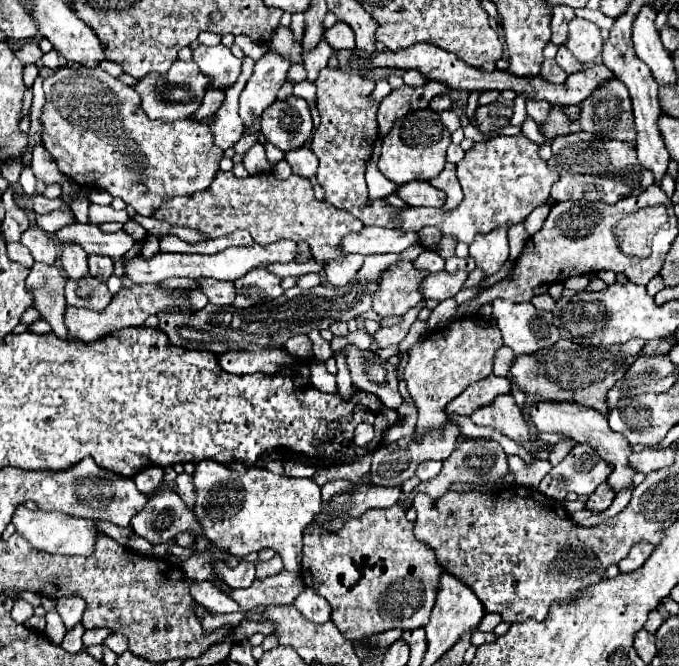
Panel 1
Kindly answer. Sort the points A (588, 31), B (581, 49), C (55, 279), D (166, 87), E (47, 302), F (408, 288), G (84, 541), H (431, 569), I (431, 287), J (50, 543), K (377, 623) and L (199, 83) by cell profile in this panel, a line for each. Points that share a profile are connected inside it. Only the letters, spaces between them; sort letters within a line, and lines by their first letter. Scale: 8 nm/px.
A B
C E
D L
F
G J
H K
I

